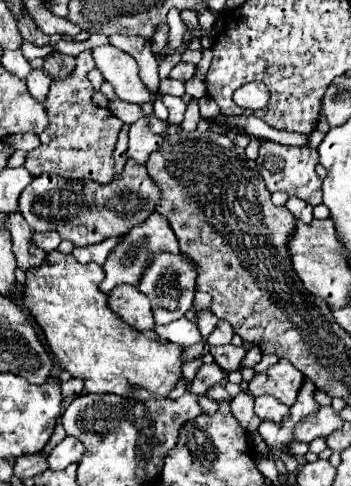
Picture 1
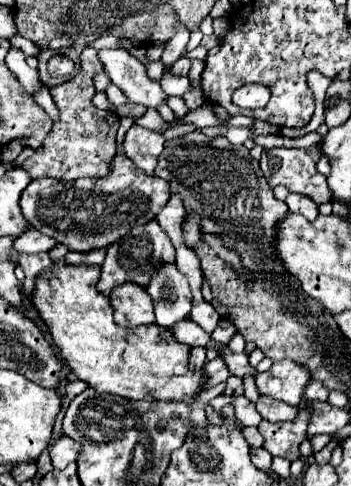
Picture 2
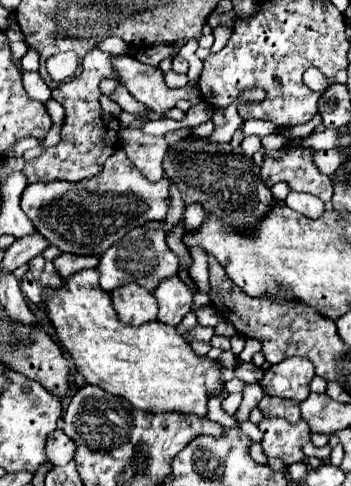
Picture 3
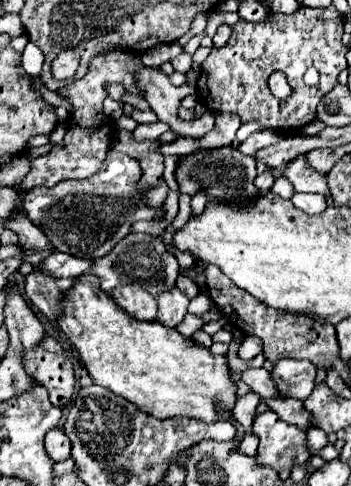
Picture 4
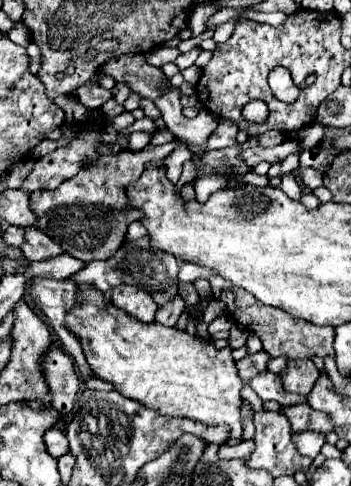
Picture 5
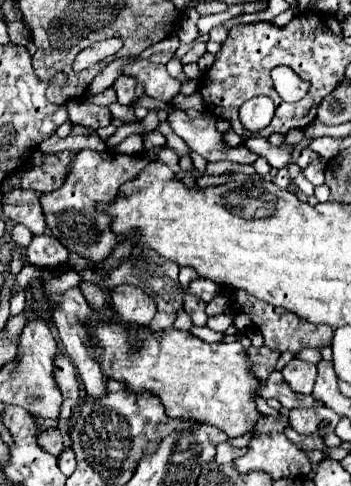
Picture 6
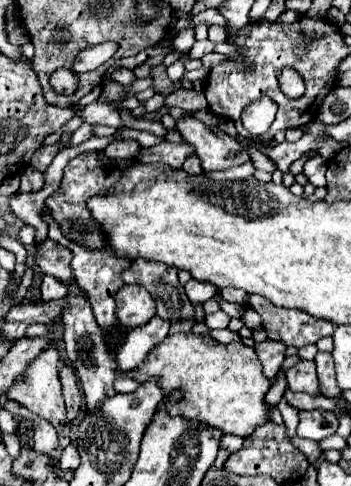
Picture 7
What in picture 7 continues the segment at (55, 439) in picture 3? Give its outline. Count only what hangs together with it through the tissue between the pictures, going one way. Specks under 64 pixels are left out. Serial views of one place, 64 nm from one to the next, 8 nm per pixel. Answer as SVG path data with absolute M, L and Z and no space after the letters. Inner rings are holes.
M34 418L34 436L32 436L34 448L38 452L54 452L58 448L58 432L52 424L48 424L48 420L42 418Z

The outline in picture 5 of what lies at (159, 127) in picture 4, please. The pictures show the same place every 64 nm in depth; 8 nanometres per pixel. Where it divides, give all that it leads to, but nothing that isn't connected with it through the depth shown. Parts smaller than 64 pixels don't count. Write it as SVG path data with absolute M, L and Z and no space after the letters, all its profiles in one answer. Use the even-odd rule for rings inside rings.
M132 132L128 136L128 146L132 152L138 152L142 150L146 144L150 144L150 138L152 138L154 132Z

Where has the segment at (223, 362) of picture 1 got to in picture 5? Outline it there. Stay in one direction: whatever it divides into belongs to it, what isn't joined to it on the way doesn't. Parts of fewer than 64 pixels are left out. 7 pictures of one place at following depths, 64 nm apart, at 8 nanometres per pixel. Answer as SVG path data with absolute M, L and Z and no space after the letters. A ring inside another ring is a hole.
M268 370L250 378L248 384L262 400L276 400L278 404L294 404L294 402L304 402L306 400L302 396L284 392L284 388L280 388L280 376L272 374Z

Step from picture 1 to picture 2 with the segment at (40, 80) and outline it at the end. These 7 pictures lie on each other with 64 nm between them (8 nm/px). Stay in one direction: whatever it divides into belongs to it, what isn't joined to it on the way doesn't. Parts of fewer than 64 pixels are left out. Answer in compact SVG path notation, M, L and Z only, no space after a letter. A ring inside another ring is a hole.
M42 84L40 92L34 94L34 100L36 100L36 102L38 102L46 112L48 112L48 116L50 116L52 120L58 120L58 108L56 108L56 104L54 104L54 100L52 100L50 90L48 90L46 84Z

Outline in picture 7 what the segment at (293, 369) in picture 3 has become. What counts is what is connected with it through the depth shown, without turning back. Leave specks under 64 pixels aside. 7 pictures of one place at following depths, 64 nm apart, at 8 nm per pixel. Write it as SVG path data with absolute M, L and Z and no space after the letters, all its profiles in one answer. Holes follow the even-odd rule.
M300 360L294 366L290 366L286 372L286 382L288 388L294 392L306 392L316 396L318 394L318 384L316 384L316 364Z

